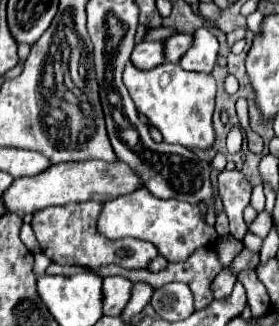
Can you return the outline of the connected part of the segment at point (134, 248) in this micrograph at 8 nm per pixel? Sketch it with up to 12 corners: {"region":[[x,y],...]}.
{"region":[[95,201],[45,207],[31,227],[59,265],[145,269],[157,249],[95,231]]}

